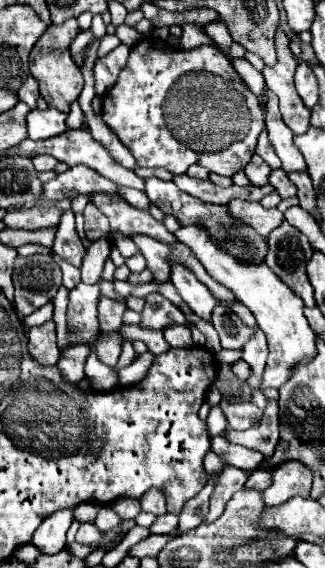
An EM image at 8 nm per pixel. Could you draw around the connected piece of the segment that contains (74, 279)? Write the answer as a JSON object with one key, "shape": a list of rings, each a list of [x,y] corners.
{"shape":[[[52,252],[52,258],[58,262],[58,266],[62,268],[62,274],[64,274],[64,286],[66,288],[76,288],[76,284],[80,282],[80,270],[74,268],[72,264],[68,264],[66,260],[58,258],[54,252]]]}

